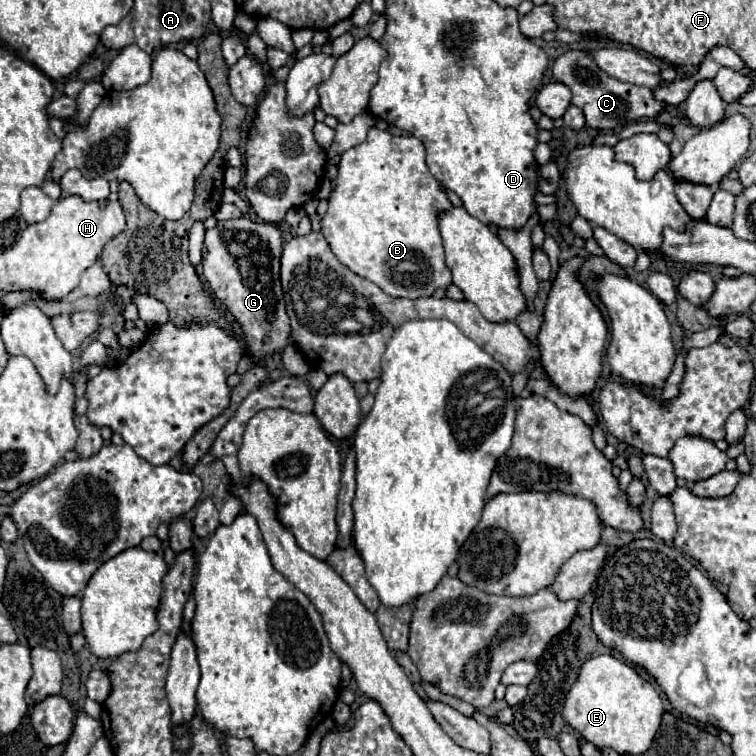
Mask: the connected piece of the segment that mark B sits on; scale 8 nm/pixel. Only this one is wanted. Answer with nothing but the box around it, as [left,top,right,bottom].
[322,127,452,299]

